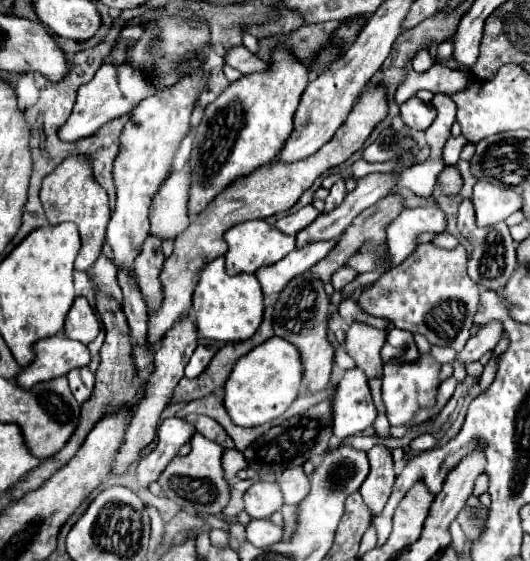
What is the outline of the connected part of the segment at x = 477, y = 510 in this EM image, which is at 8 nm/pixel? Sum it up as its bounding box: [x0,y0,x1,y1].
[456,496,488,544]

